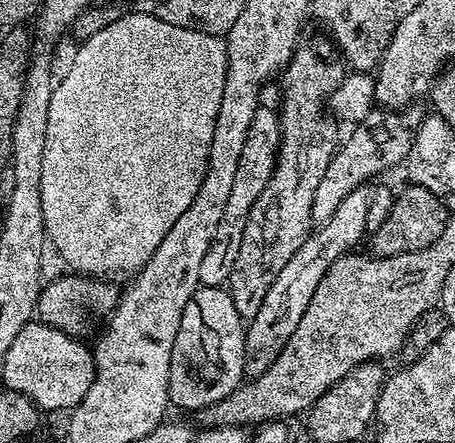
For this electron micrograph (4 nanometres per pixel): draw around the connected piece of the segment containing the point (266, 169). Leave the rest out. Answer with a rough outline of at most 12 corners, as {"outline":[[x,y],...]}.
{"outline":[[258,107],[215,239],[199,266],[201,285],[235,271],[243,227],[271,179],[281,122]]}

